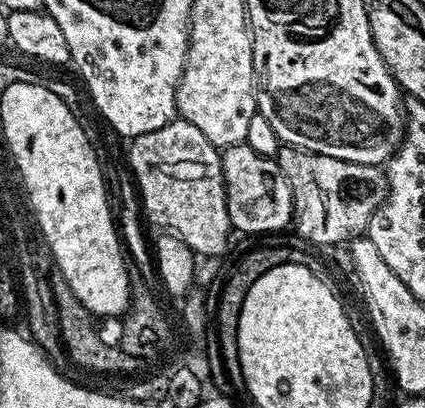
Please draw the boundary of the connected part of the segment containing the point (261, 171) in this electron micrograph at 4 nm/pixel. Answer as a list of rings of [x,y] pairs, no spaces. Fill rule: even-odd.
[[[229,145],[222,150],[221,167],[232,230],[238,233],[275,233],[292,224],[291,188],[274,157],[257,155],[248,145]]]

